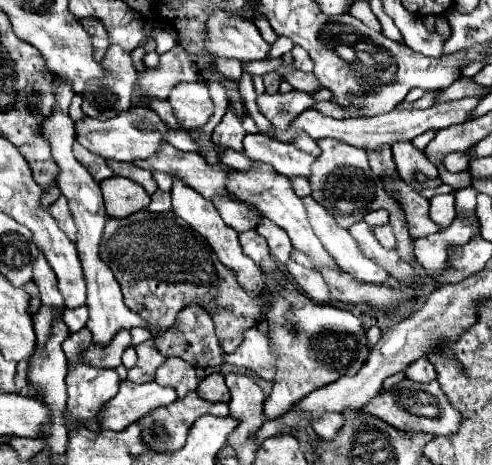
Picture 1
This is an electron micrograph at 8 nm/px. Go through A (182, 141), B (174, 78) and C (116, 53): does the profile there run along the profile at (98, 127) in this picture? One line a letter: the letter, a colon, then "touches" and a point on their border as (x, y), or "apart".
A: touches (164, 132)
B: touches (140, 106)
C: touches (108, 118)

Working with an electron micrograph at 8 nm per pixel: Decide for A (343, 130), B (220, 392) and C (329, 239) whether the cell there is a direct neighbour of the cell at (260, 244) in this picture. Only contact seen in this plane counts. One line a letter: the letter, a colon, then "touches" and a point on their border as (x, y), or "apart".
A: apart
B: apart
C: apart

